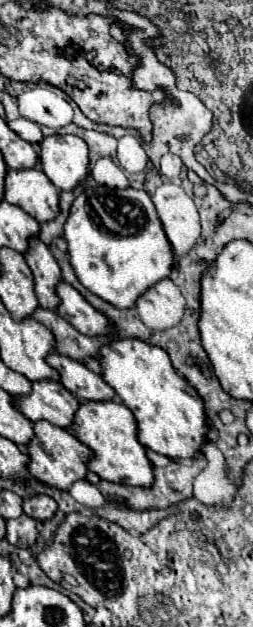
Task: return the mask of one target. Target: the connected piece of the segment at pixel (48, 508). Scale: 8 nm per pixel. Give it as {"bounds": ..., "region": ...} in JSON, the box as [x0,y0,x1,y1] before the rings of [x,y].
{"bounds":[24,494,56,520],"region":[[[36,494],[32,498],[24,500],[24,512],[36,520],[48,520],[54,516],[56,512],[56,502],[54,498],[46,496],[46,494]]]}

